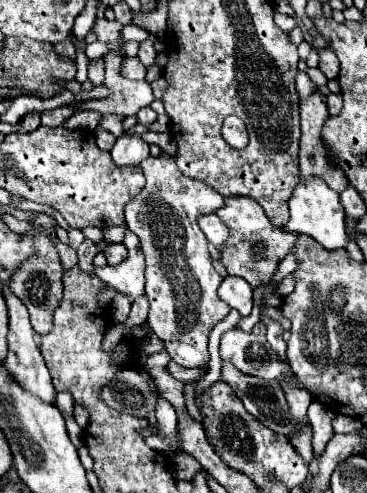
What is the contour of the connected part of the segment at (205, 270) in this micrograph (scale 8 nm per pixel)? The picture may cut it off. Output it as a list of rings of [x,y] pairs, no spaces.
[[[149,157],[141,163],[147,179],[141,193],[125,205],[127,227],[139,237],[147,261],[145,291],[149,299],[149,319],[153,333],[165,341],[171,359],[183,367],[207,363],[209,331],[229,315],[229,305],[219,299],[217,289],[223,277],[215,271],[209,255],[209,241],[197,225],[197,217],[217,213],[225,205],[223,197],[205,185],[185,177],[173,159]]]

